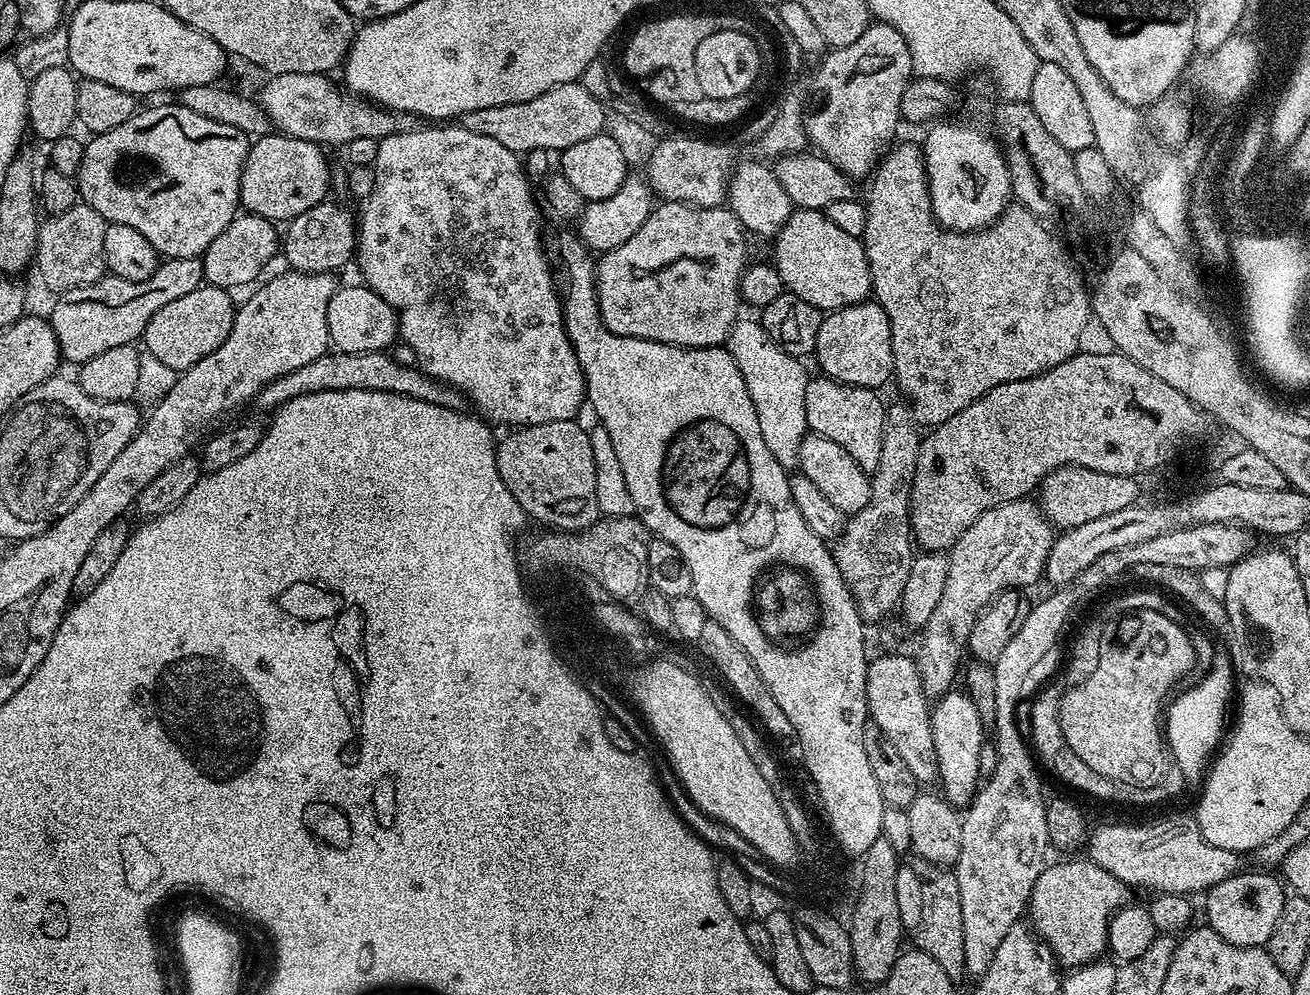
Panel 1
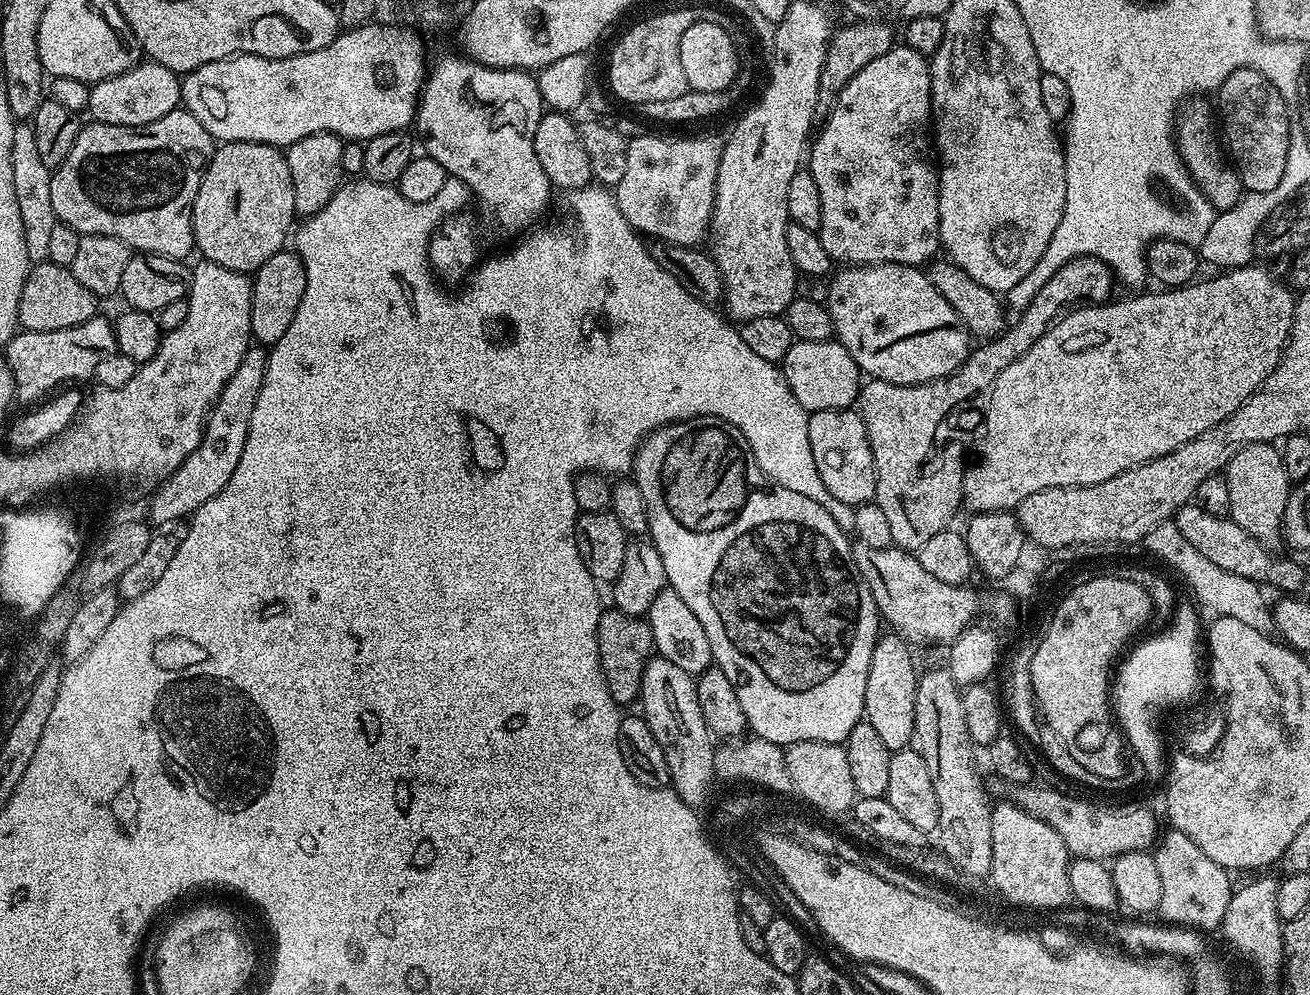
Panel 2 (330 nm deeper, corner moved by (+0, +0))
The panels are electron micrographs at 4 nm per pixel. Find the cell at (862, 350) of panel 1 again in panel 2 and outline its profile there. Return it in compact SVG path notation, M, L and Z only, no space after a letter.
M835 338L822 342L796 340L790 350L786 350L782 371L794 398L798 398L809 414L822 410L851 409L860 399L860 367L854 362L850 350L846 350L846 346Z

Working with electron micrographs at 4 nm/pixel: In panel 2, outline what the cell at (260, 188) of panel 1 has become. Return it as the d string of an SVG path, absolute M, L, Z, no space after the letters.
M234 140L224 142L213 151L211 160L204 170L203 176L200 177L200 185L198 186L198 194L192 203L192 229L194 230L194 242L196 243L195 251L201 252L199 255L205 260L214 262L218 266L226 266L226 270L234 270L241 274L255 273L257 268L261 268L263 264L270 258L274 258L274 254L278 254L285 247L284 244L289 243L290 233L293 231L294 223L292 219L297 219L298 213L294 206L294 182L290 178L290 166L288 165L288 157L281 149L271 144L255 144L254 142L246 142L245 140Z

